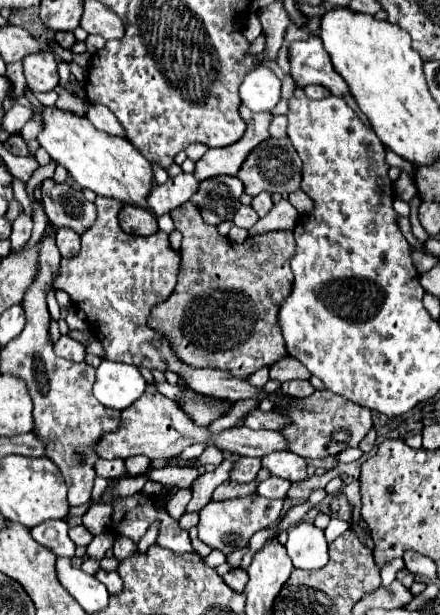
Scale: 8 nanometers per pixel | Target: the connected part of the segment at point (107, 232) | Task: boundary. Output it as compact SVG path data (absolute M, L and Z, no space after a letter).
M97 197L95 205L97 205L99 217L97 217L95 225L81 235L79 255L75 255L71 259L61 259L61 273L55 279L55 289L63 289L71 297L71 301L87 315L87 321L89 321L95 337L105 347L107 359L109 361L119 361L119 363L131 363L131 365L137 365L137 367L157 369L161 373L163 371L173 371L179 377L183 377L191 385L193 391L205 393L205 395L211 395L211 397L215 395L215 397L223 397L223 399L231 399L231 401L255 399L257 403L267 399L269 393L265 393L259 387L253 387L247 379L233 377L233 375L229 375L227 371L221 371L221 369L193 369L193 367L187 367L185 363L181 363L173 355L167 339L163 339L157 331L147 327L145 321L151 313L151 307L165 301L175 289L181 255L169 247L167 233L155 233L155 235L149 235L149 237L135 237L135 235L123 233L123 229L117 223L119 209L123 207L121 201L109 199L109 197Z

